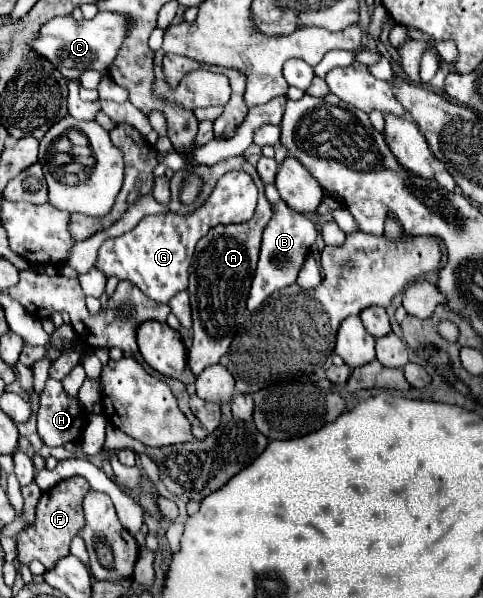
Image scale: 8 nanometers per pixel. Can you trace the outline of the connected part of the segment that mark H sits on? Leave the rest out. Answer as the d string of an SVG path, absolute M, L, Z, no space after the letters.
M48 379L46 389L40 395L38 409L38 433L40 439L54 447L66 441L78 441L84 427L84 409L78 401L66 397L62 383Z

